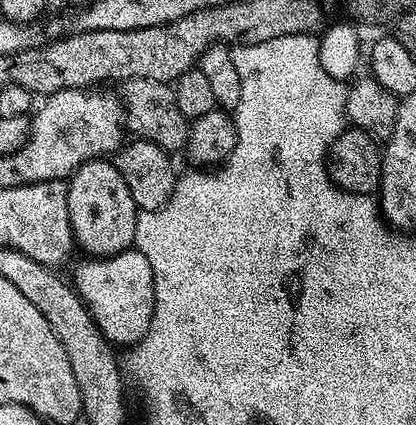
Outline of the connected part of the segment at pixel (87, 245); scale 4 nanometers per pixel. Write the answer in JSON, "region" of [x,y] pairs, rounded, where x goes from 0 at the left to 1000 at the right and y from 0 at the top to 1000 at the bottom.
{"region":[[[257,369],[216,376],[188,393],[161,431],[163,496],[180,576],[190,586],[195,579],[204,588],[200,595],[224,607],[260,607],[310,586],[322,572],[332,496],[322,461],[276,379]]]}

